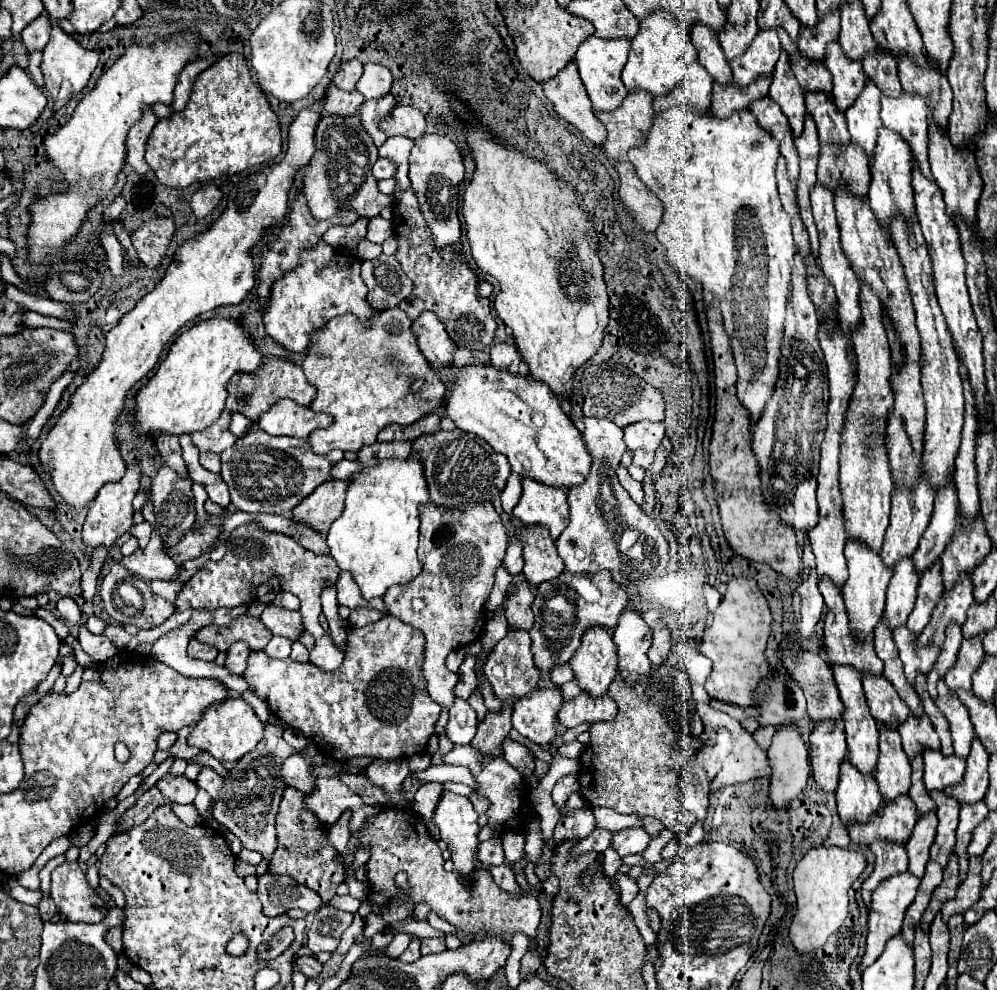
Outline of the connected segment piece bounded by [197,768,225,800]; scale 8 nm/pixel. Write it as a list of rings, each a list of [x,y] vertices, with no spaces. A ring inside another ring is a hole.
[[[203,768],[199,772],[197,784],[211,794],[211,800],[217,800],[217,792],[221,792],[221,784],[225,784],[225,782],[213,768]]]

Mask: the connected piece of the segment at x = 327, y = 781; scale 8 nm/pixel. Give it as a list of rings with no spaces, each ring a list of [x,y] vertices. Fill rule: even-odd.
[[[315,778],[313,790],[303,794],[303,804],[325,826],[331,826],[347,808],[353,810],[357,828],[363,824],[367,816],[379,814],[379,808],[365,806],[361,798],[355,792],[351,792],[339,778]]]

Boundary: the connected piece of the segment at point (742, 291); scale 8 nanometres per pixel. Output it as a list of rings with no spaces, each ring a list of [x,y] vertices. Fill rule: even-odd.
[[[687,106],[657,114],[647,144],[629,150],[629,162],[635,166],[639,180],[663,202],[663,222],[655,234],[665,248],[663,254],[667,264],[719,302],[737,366],[737,398],[749,412],[751,436],[777,386],[781,348],[785,344],[785,308],[789,302],[789,280],[795,256],[791,222],[777,194],[777,158],[777,142],[757,124],[749,110],[717,120],[709,112],[695,114]]]

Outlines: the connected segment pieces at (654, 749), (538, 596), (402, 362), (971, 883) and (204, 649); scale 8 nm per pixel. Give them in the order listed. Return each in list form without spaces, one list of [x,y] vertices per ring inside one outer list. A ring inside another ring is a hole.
[[[661,664],[657,670],[651,670],[651,678],[645,678],[645,680],[641,680],[641,682],[637,682],[637,686],[633,686],[633,688],[629,688],[629,686],[625,686],[625,682],[623,682],[623,678],[621,676],[615,676],[615,680],[611,682],[611,686],[609,686],[609,696],[617,702],[617,706],[619,706],[619,712],[617,712],[617,716],[615,716],[615,720],[611,720],[611,722],[601,722],[601,724],[593,724],[591,728],[589,728],[589,734],[591,734],[591,744],[585,748],[585,752],[581,754],[581,770],[579,770],[579,782],[581,782],[581,794],[583,794],[583,798],[591,804],[591,806],[607,806],[607,808],[613,808],[613,810],[617,810],[617,812],[623,812],[623,814],[641,814],[641,816],[653,816],[653,818],[657,818],[657,820],[661,820],[663,822],[663,826],[667,828],[667,830],[671,830],[673,834],[677,834],[677,836],[683,836],[695,822],[697,822],[697,818],[683,806],[683,794],[681,794],[681,778],[679,778],[679,774],[683,772],[681,768],[685,768],[689,762],[691,762],[691,758],[693,758],[693,754],[695,754],[695,750],[691,750],[691,748],[687,748],[687,750],[675,750],[673,748],[673,742],[677,740],[677,738],[687,738],[687,736],[699,736],[701,732],[703,732],[703,724],[701,724],[701,720],[699,720],[699,716],[697,716],[697,712],[695,712],[695,706],[693,706],[693,698],[691,698],[691,686],[689,686],[689,680],[687,680],[687,676],[679,670],[679,668],[675,668],[675,666],[667,666],[667,664]]]
[[[561,572],[561,576],[539,584],[535,588],[533,602],[535,624],[529,630],[537,668],[549,670],[553,664],[569,662],[569,658],[581,644],[581,634],[585,632],[585,628],[605,626],[613,630],[619,614],[625,610],[625,604],[627,594],[619,584],[613,584],[609,572],[595,572],[593,576],[573,576],[571,572]]]
[[[389,308],[381,312],[373,328],[363,326],[355,316],[345,314],[311,332],[309,348],[301,364],[309,384],[317,386],[317,396],[309,408],[333,416],[329,428],[311,432],[307,438],[313,452],[327,454],[333,448],[359,452],[361,446],[377,440],[381,428],[389,424],[413,424],[441,404],[445,386],[419,352],[409,326],[411,320],[403,310]],[[413,378],[427,380],[423,392],[413,394],[409,390]]]
[[[981,856],[969,858],[969,872],[965,882],[957,888],[953,900],[943,904],[943,920],[949,920],[955,914],[965,914],[981,896]]]
[[[197,638],[189,640],[189,658],[197,658],[197,660],[207,660],[211,662],[217,656],[217,650],[209,644],[201,644]]]

